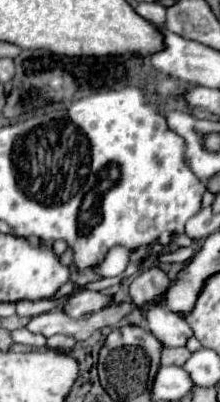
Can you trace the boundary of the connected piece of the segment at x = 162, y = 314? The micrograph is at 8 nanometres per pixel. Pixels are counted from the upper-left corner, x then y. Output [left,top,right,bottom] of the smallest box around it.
[143,306,193,346]

